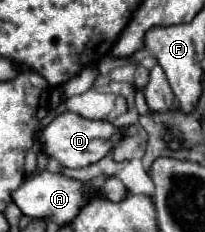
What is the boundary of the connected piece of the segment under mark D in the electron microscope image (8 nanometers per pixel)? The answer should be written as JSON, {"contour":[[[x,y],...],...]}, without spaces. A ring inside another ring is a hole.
{"contour":[[[66,111],[66,113],[58,115],[38,137],[42,139],[44,151],[48,153],[50,159],[56,159],[62,167],[76,169],[76,167],[94,165],[96,161],[100,161],[102,157],[106,157],[112,151],[114,143],[122,137],[122,133],[110,121],[84,119],[84,117],[76,115],[76,113]]]}

